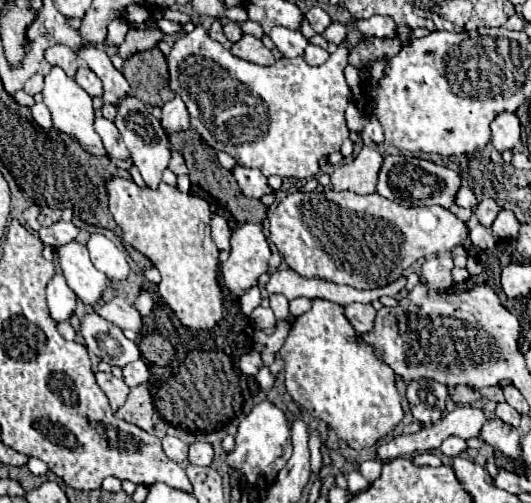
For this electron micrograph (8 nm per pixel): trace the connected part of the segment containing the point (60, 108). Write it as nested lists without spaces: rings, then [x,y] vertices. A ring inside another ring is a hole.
[[[53,67],[51,73],[45,77],[45,89],[43,89],[43,103],[49,107],[51,111],[51,119],[53,119],[53,125],[69,135],[69,137],[75,137],[79,141],[79,145],[91,153],[91,155],[103,155],[105,153],[105,147],[99,139],[99,135],[95,133],[93,129],[93,121],[95,121],[95,115],[93,115],[93,107],[91,107],[91,97],[75,83],[75,79],[67,77],[65,71],[61,67]]]

